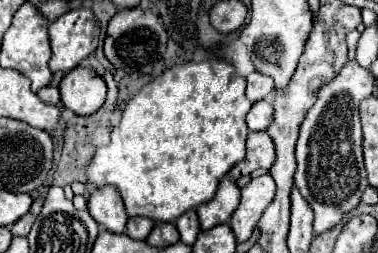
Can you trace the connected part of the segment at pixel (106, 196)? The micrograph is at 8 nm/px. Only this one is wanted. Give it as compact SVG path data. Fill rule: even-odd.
M116 186L96 188L88 198L88 212L104 230L124 232L128 214L124 210L124 202L120 200L120 192Z

